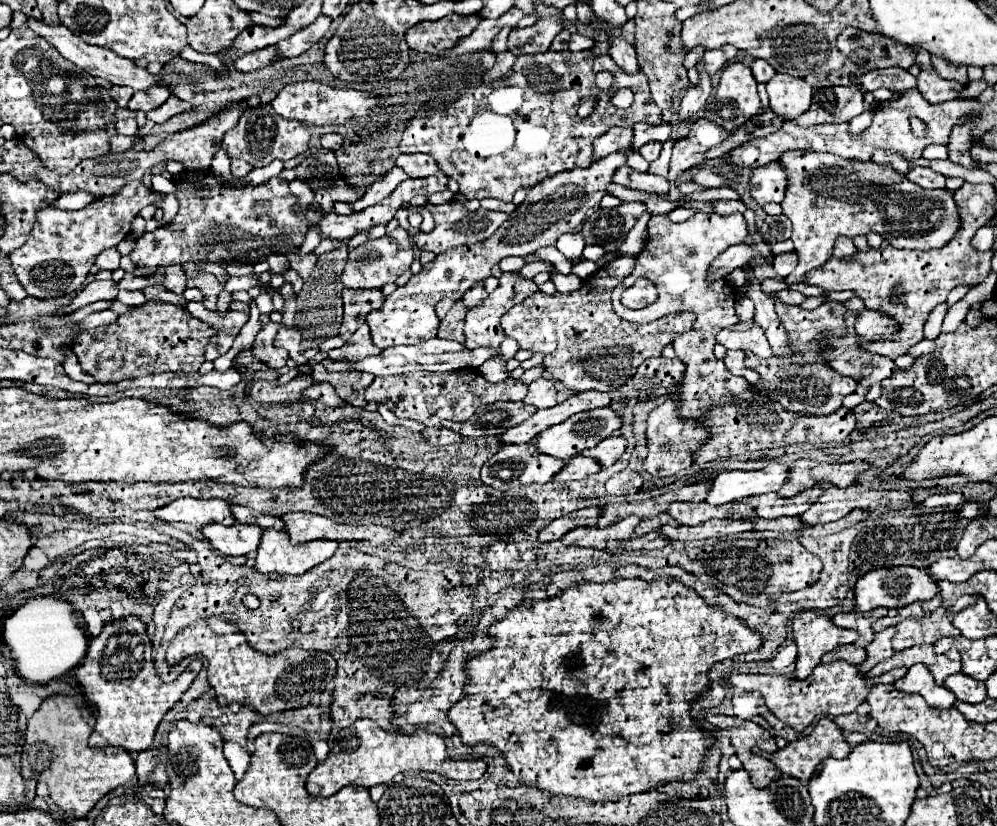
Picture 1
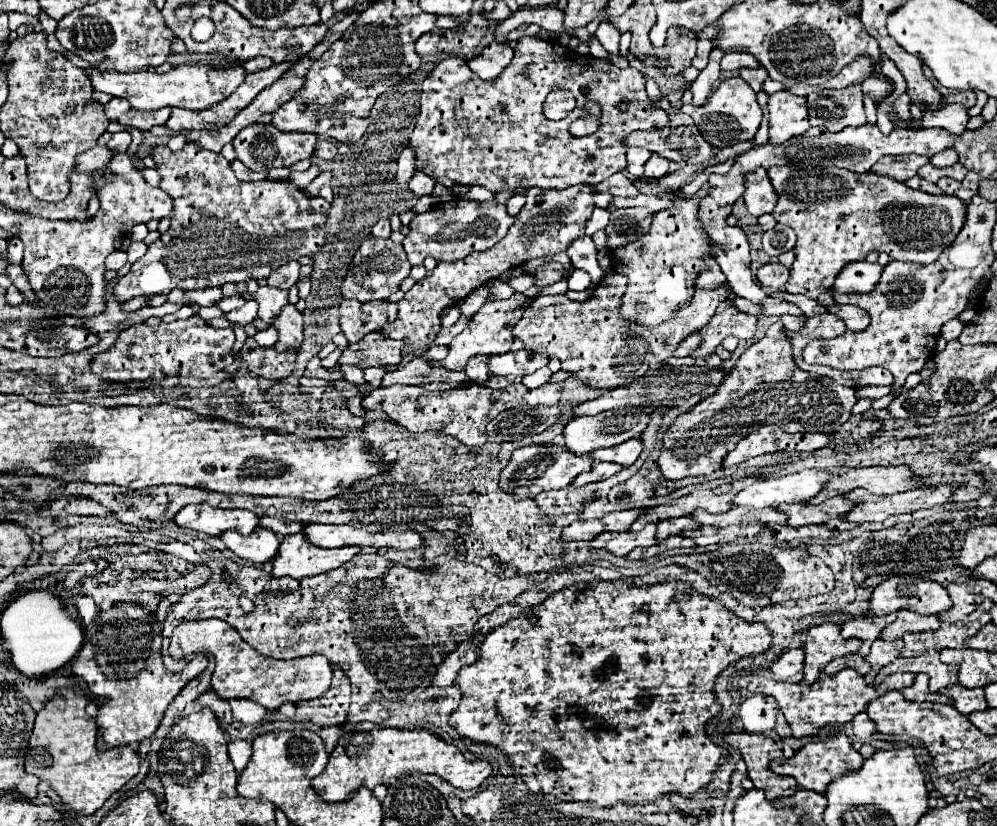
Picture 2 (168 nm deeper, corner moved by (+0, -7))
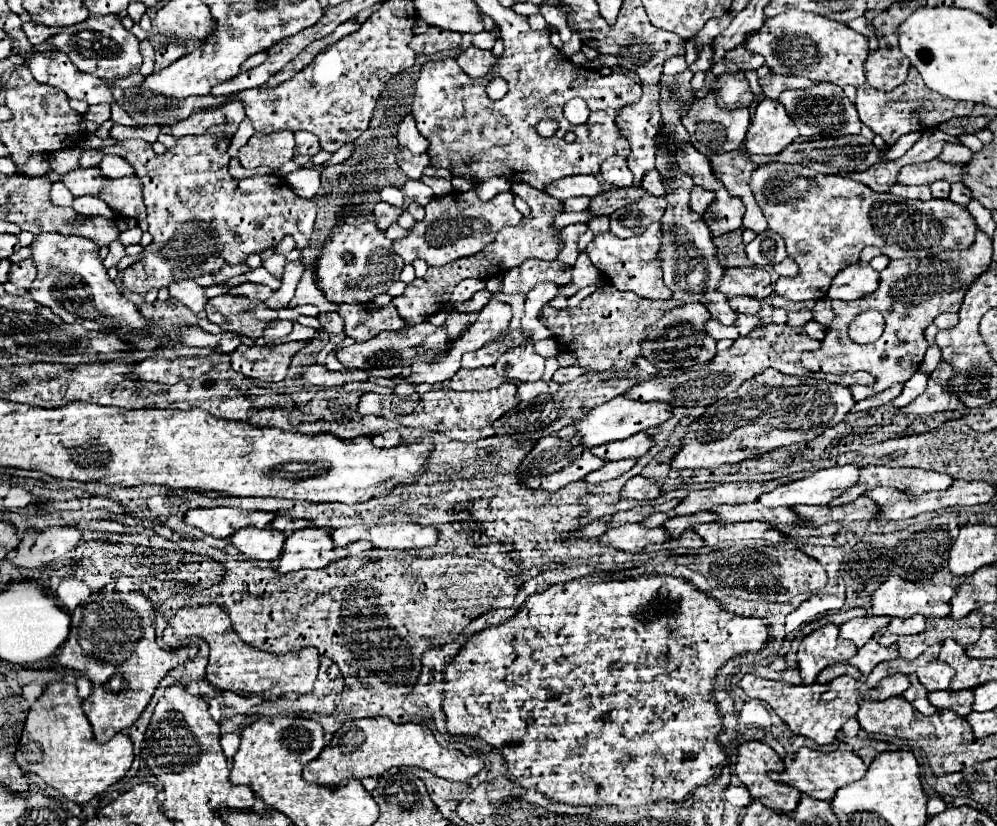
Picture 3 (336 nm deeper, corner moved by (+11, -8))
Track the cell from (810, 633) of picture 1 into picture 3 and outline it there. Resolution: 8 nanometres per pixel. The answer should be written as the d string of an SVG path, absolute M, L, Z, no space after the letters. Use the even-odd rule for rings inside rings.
M827 624L805 636L799 644L797 664L803 684L813 684L819 672L831 664L847 662L857 654L857 648L839 640L839 626Z

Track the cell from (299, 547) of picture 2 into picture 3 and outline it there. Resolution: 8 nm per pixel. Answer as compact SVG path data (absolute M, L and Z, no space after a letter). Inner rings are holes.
M303 528L287 538L277 572L285 574L303 568L325 568L335 560L361 552L363 546L367 548L369 544L355 542L341 548L333 542L329 528Z

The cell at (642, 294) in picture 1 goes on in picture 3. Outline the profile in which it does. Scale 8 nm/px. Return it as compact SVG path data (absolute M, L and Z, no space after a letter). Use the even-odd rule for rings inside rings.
M605 286L587 296L577 308L557 310L547 303L541 313L547 327L555 332L559 346L579 358L577 366L589 368L589 372L627 372L635 368L633 360L639 356L639 346L645 340L645 326L659 320L675 304L679 302L651 302L633 292L619 292L613 286Z

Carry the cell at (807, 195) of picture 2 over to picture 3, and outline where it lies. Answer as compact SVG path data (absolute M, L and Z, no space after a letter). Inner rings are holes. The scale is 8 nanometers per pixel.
M769 162L759 166L749 180L751 192L755 196L755 202L763 210L769 228L779 232L785 240L787 254L799 264L801 272L797 278L779 278L775 284L775 292L789 300L821 300L825 298L831 280L837 276L839 270L859 262L859 254L865 246L877 246L883 250L889 258L929 258L943 250L961 250L969 248L975 242L977 224L973 216L967 212L967 208L951 202L951 200L903 200L901 196L893 194L879 194L871 188L865 188L865 184L857 184L855 180L847 176L831 176L821 174L817 180L797 176L797 178L773 178L773 172L793 172L791 164L779 164Z

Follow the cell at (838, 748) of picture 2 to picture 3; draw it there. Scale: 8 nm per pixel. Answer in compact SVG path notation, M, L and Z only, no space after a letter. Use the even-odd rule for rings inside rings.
M839 744L837 750L833 750L833 752L815 752L809 748L801 748L785 772L779 772L779 774L771 772L769 776L775 782L789 784L789 786L801 790L805 796L819 798L819 800L833 800L833 796L839 788L843 788L845 784L851 784L855 780L861 780L865 774L867 774L867 764L845 744Z

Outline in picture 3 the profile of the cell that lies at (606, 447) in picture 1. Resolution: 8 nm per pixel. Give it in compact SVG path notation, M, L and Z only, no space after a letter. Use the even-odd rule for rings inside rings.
M637 432L625 440L607 442L601 446L593 446L591 452L603 460L625 460L625 458L641 458L655 446L653 438L647 432Z

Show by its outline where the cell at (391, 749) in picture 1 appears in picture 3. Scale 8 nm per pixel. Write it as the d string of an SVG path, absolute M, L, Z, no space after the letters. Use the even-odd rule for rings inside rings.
M379 716L355 720L349 730L345 726L341 732L335 732L331 744L325 746L323 752L307 764L303 778L323 786L337 786L343 778L381 777L387 770L403 766L425 768L439 778L461 782L473 778L483 768L483 760L479 756L465 756L459 750L441 748L425 724L395 724L389 718Z

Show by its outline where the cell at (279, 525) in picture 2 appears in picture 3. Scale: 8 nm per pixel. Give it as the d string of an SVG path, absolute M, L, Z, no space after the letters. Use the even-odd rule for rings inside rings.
M277 516L269 526L275 528L275 530L281 530L285 536L289 536L289 534L293 534L295 530L301 530L301 528L305 528L305 526L311 526L311 522L309 522L309 520L297 520L297 518L293 518L293 516Z

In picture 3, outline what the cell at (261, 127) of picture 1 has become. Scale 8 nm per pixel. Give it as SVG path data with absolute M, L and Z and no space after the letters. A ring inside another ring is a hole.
M273 132L273 134L255 134L241 150L239 150L239 160L243 168L259 168L259 166L269 166L269 168L279 168L285 162L293 158L293 132Z

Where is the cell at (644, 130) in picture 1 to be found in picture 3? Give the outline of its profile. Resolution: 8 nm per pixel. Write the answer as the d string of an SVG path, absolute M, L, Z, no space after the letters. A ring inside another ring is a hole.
M611 156L601 164L601 176L607 184L615 188L627 188L633 184L633 176L629 176L629 168L625 168L625 158Z

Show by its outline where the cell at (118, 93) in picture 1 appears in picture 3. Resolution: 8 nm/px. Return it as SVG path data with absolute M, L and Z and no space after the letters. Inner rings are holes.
M99 104L99 106L89 106L89 110L85 112L85 118L87 120L93 120L97 124L103 124L105 120L111 118L111 110L109 110L109 104Z

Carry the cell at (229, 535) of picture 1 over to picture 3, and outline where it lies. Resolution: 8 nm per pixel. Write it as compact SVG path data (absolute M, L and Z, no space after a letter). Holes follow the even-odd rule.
M241 528L231 538L241 554L249 560L279 560L287 536L273 528Z

